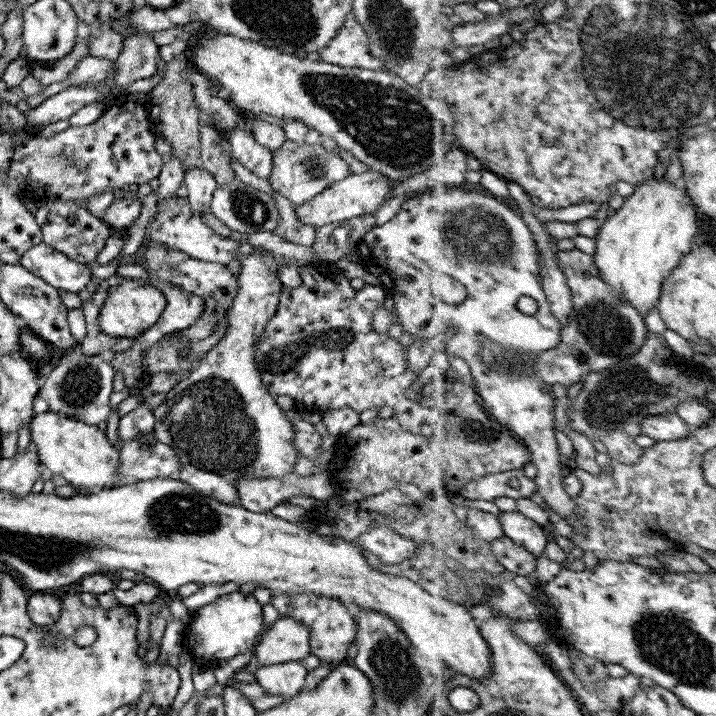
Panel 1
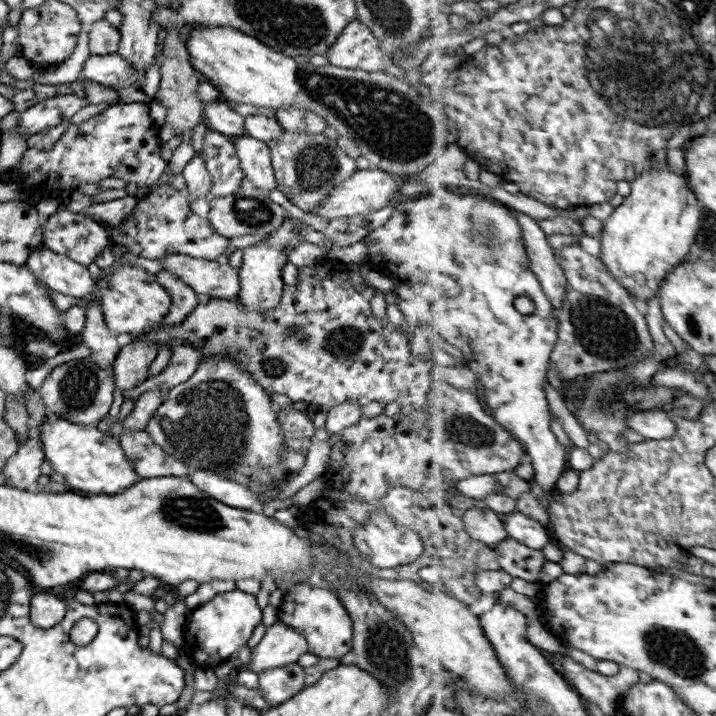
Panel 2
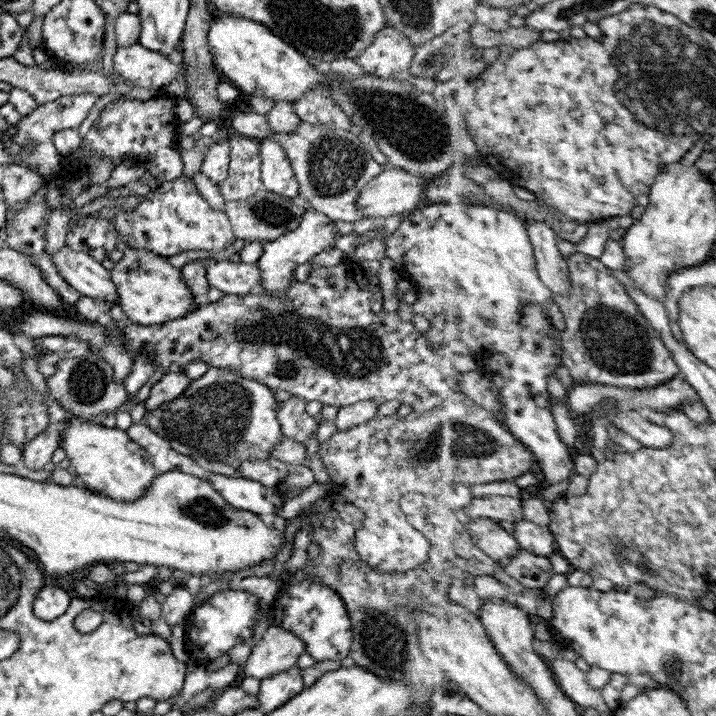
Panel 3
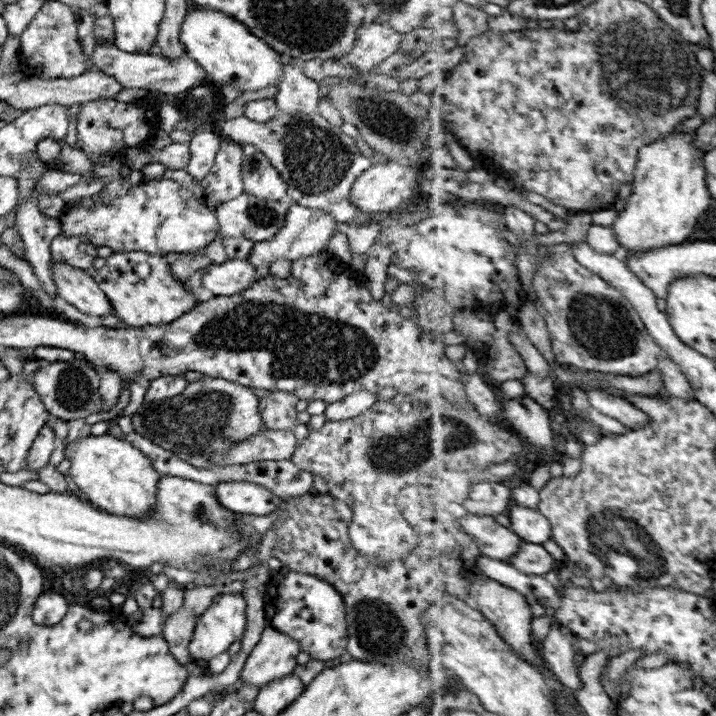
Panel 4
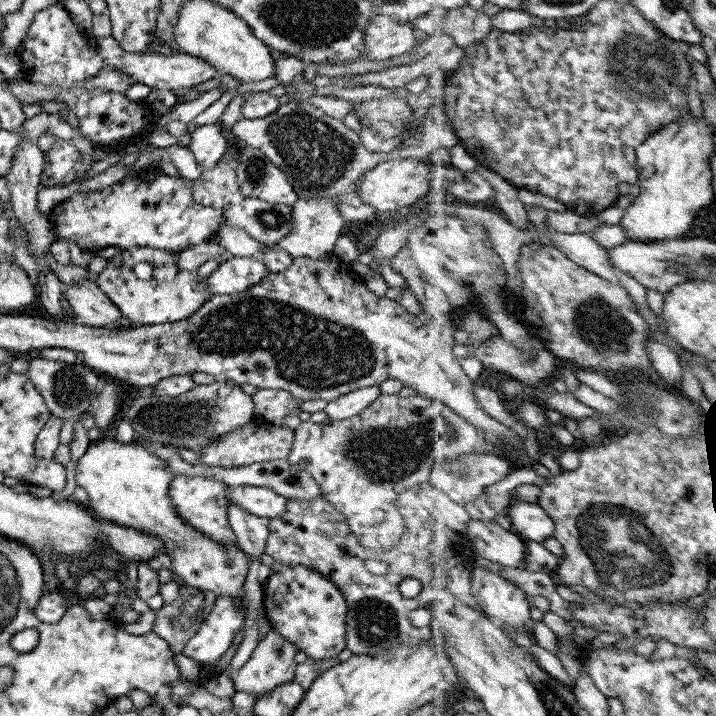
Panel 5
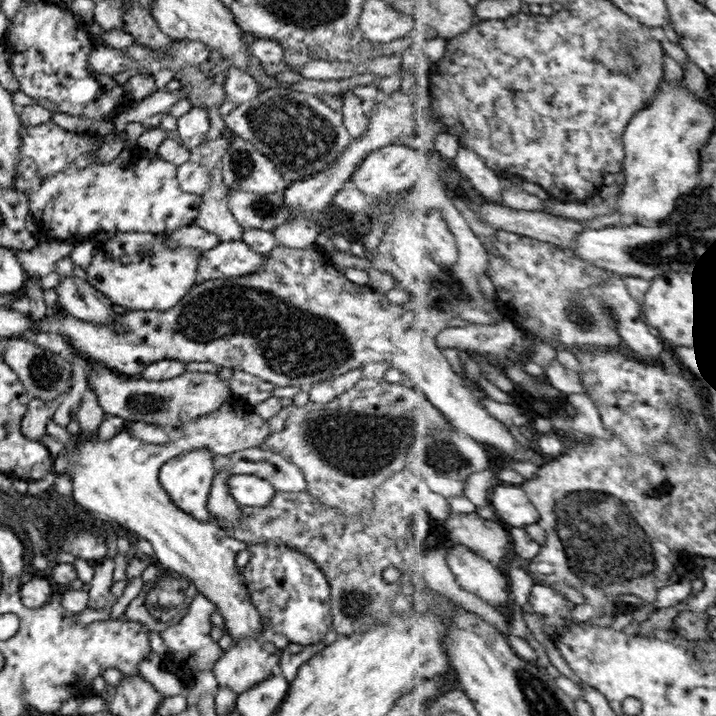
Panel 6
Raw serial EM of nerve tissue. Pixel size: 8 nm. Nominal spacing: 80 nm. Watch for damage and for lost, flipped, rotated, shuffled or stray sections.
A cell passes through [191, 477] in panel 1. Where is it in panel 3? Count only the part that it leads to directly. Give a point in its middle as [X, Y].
[246, 496]

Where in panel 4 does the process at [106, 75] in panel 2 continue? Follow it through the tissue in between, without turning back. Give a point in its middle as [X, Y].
[145, 71]

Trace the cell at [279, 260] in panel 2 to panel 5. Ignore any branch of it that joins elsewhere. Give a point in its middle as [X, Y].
[315, 225]

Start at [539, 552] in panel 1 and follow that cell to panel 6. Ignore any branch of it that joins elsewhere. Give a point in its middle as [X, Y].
[510, 503]

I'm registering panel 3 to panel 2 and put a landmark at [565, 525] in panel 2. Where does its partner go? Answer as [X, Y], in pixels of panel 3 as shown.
[571, 536]

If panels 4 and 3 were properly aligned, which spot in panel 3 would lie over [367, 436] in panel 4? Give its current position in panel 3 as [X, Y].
[376, 440]

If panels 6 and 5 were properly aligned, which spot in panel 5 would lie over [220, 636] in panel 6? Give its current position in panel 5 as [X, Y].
[239, 649]

